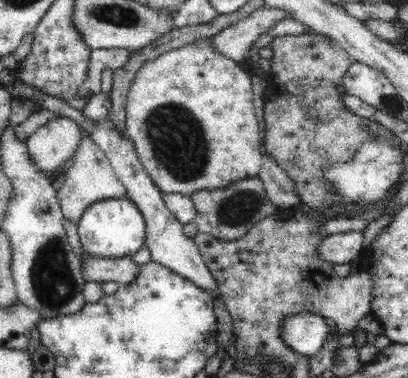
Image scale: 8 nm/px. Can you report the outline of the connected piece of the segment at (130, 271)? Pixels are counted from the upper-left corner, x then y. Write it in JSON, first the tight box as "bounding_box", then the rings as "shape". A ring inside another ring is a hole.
{"bounding_box":[80,251,138,285],"shape":[[[80,251],[80,267],[84,281],[98,281],[98,283],[118,283],[128,285],[138,275],[138,265],[132,261],[132,257],[94,257]]]}

